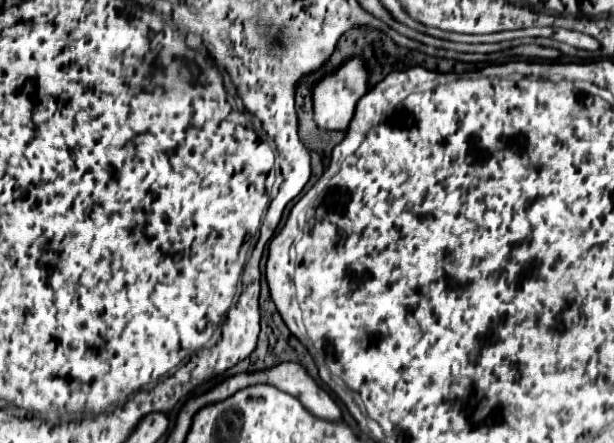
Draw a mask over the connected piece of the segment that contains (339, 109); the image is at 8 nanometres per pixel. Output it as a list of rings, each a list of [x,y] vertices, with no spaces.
[[[354,56],[342,62],[342,66],[322,78],[314,84],[312,96],[314,96],[314,122],[322,130],[346,130],[356,108],[356,96],[364,96],[368,92],[368,70],[364,66],[364,58]]]

